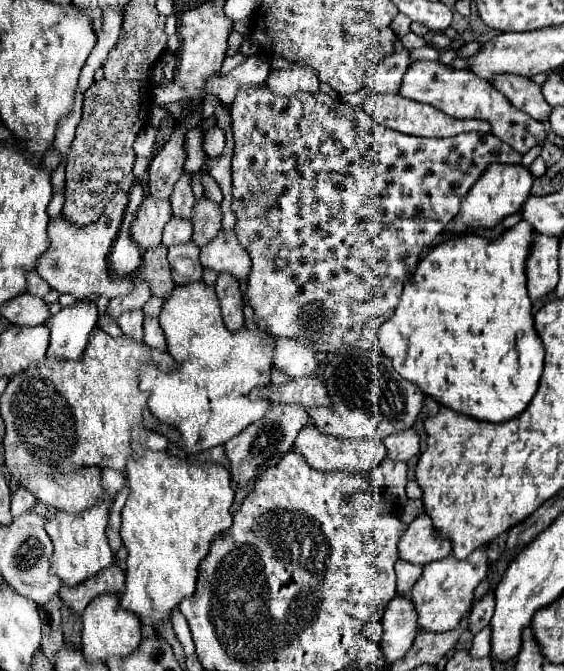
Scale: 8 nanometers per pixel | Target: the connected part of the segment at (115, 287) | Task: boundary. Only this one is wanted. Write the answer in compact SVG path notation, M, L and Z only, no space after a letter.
M116 193L112 201L108 203L108 209L104 211L104 217L100 217L96 223L76 229L76 225L68 225L64 217L54 219L48 225L48 251L38 259L38 275L48 281L48 285L58 293L70 293L76 299L92 299L98 295L104 295L108 299L128 295L134 289L134 283L130 277L116 277L108 267L108 249L112 247L112 239L116 239L116 233L120 229L120 221L126 209L128 195Z

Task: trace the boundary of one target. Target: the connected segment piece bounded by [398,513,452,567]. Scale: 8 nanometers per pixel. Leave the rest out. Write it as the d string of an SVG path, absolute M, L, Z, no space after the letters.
M424 513L414 523L408 525L406 533L398 541L398 559L422 567L432 561L444 559L450 553L452 553L452 545L448 545L448 541L432 533L432 521L428 521Z

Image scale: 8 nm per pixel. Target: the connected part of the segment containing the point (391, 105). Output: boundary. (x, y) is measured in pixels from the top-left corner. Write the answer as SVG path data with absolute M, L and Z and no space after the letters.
M372 93L366 97L364 101L364 109L366 113L380 125L394 129L398 133L404 135L416 135L416 137L454 137L460 133L468 133L468 131L478 131L478 133L488 133L490 125L486 121L476 121L476 119L452 119L440 111L436 111L436 107L426 105L426 103L418 103L412 99L404 99L400 95L380 95L380 93Z

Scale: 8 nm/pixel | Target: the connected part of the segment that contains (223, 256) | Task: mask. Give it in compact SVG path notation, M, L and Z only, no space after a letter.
M220 231L204 249L200 251L200 263L204 269L216 273L230 273L238 281L250 275L250 257L238 243L234 231Z

